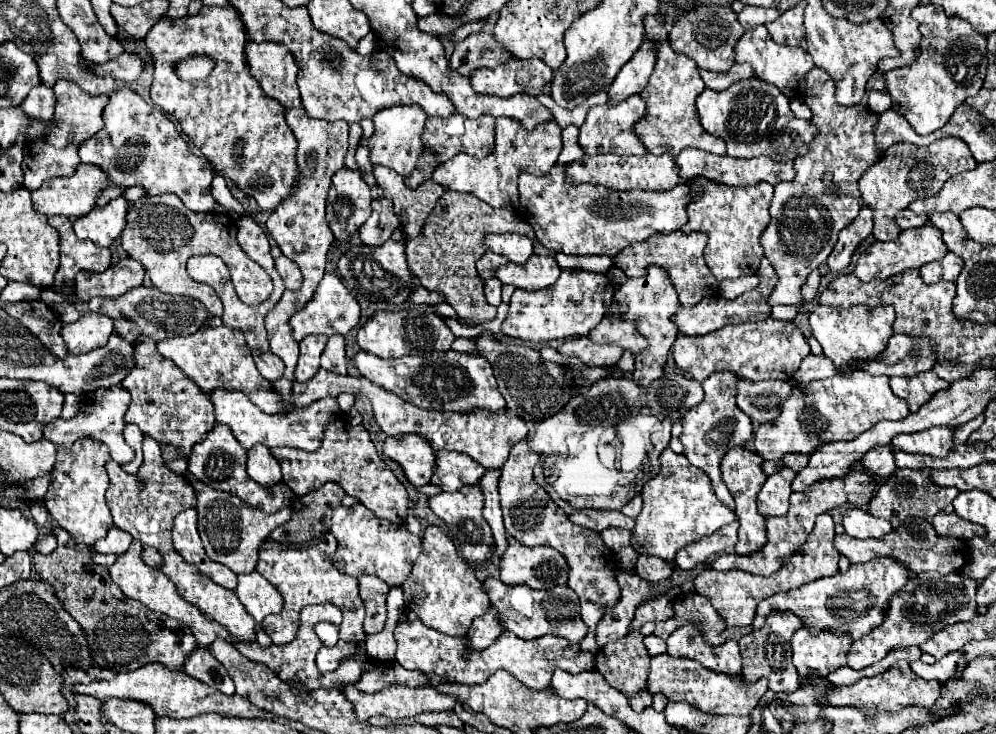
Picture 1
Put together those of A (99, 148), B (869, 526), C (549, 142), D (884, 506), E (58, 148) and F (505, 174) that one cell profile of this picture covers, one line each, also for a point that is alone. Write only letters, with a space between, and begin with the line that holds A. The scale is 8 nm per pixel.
A
B
C F
D
E

